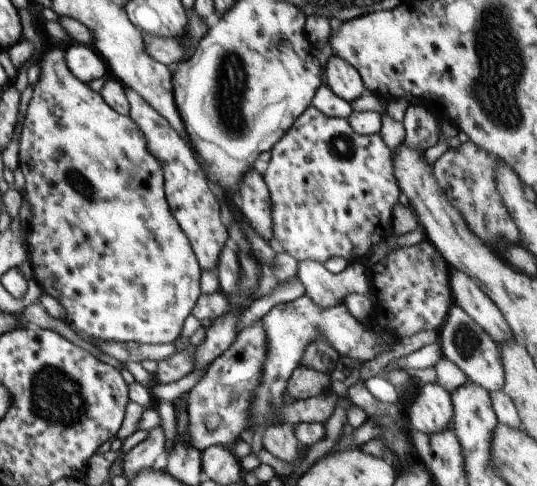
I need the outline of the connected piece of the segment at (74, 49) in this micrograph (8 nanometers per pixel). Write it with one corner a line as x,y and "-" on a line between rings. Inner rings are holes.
91,44
70,46
65,50
65,59
70,72
84,84
109,74
107,63

